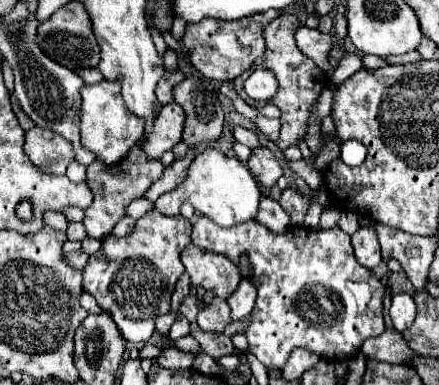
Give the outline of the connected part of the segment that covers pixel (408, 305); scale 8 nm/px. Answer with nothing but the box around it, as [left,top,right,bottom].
[389,293,417,333]

